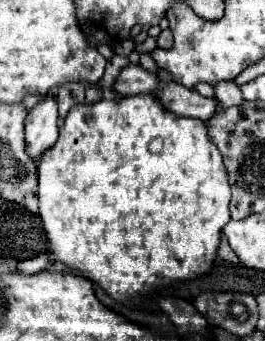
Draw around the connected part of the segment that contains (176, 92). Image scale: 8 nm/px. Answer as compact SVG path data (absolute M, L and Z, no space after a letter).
M177 82L165 84L163 92L159 94L159 100L167 110L175 112L177 116L199 118L205 122L215 114L219 106L217 98L205 98L195 88L187 88Z

